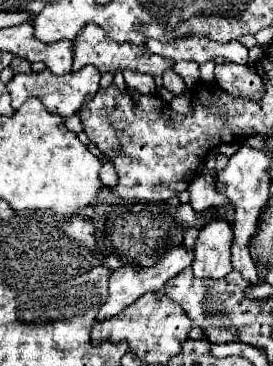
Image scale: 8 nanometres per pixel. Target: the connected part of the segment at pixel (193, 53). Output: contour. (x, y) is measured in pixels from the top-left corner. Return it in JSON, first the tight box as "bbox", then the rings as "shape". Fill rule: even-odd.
{"bbox":[147,37,247,65],"shape":[[[191,37],[177,39],[173,43],[161,43],[157,39],[149,39],[147,49],[155,55],[169,57],[173,61],[195,61],[203,65],[207,61],[231,61],[231,63],[247,63],[247,49],[239,41],[231,43],[215,43],[207,37]]]}

